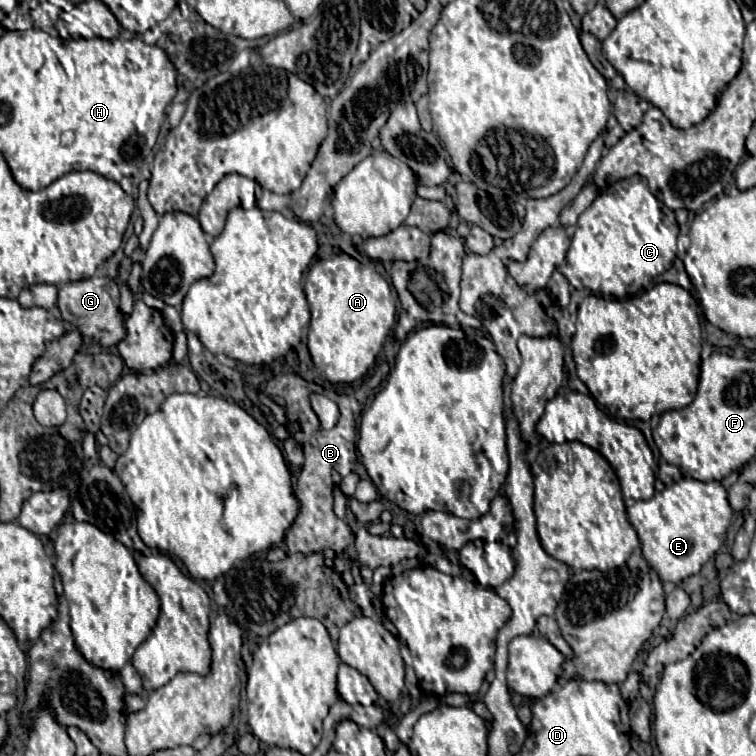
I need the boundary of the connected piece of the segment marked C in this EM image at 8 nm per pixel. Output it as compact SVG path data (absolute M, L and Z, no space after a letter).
M643 176L623 178L600 192L579 216L571 248L558 270L575 289L587 288L613 298L635 296L651 288L653 278L671 268L677 256L677 234L673 231L679 234L674 211L651 194L647 180Z

